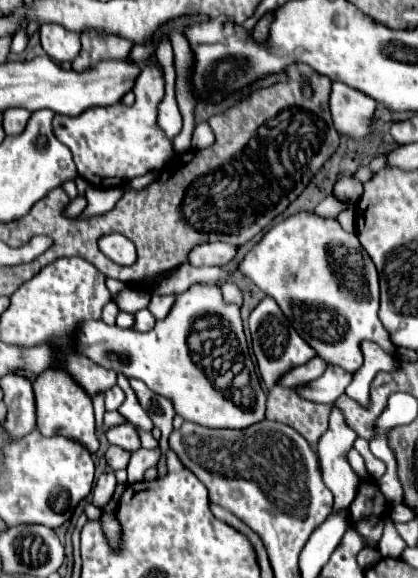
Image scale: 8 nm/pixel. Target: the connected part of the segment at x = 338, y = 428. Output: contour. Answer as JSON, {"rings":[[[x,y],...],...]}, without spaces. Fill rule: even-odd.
{"rings":[[[332,409],[330,413],[330,425],[328,425],[328,431],[320,437],[318,441],[318,457],[320,457],[320,469],[322,469],[322,481],[324,485],[332,491],[334,495],[334,511],[332,513],[338,513],[342,509],[348,509],[352,499],[356,497],[356,487],[358,487],[358,475],[354,473],[354,469],[350,467],[350,463],[344,459],[344,455],[348,453],[348,449],[352,447],[354,439],[356,439],[356,431],[348,427],[344,415],[340,409]]]}

